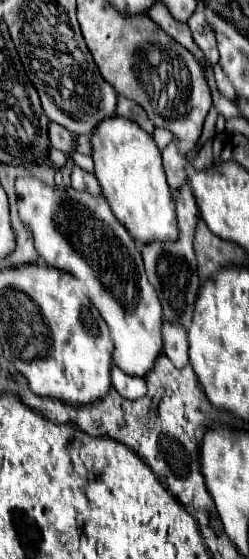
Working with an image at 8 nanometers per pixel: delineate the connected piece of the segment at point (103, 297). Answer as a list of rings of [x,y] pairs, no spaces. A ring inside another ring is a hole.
[[[24,176],[16,180],[16,198],[18,198],[20,216],[32,228],[36,250],[46,260],[46,264],[56,270],[70,272],[86,286],[92,304],[98,308],[98,312],[102,314],[102,318],[106,320],[112,332],[114,364],[128,376],[144,378],[146,374],[150,374],[150,368],[154,368],[154,360],[158,360],[164,348],[162,332],[160,332],[162,322],[164,322],[162,306],[154,292],[154,286],[146,278],[140,250],[136,248],[128,230],[112,214],[106,198],[104,196],[96,198],[88,192],[78,192],[72,186],[70,188],[50,188],[34,176]]]

